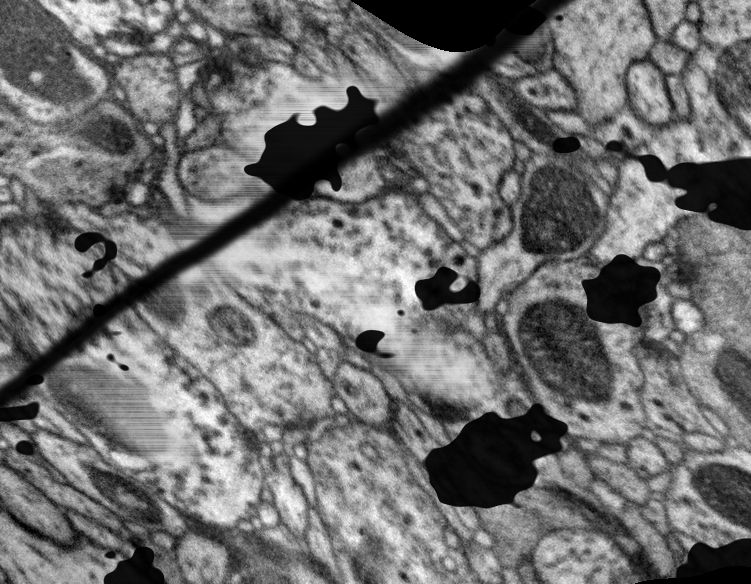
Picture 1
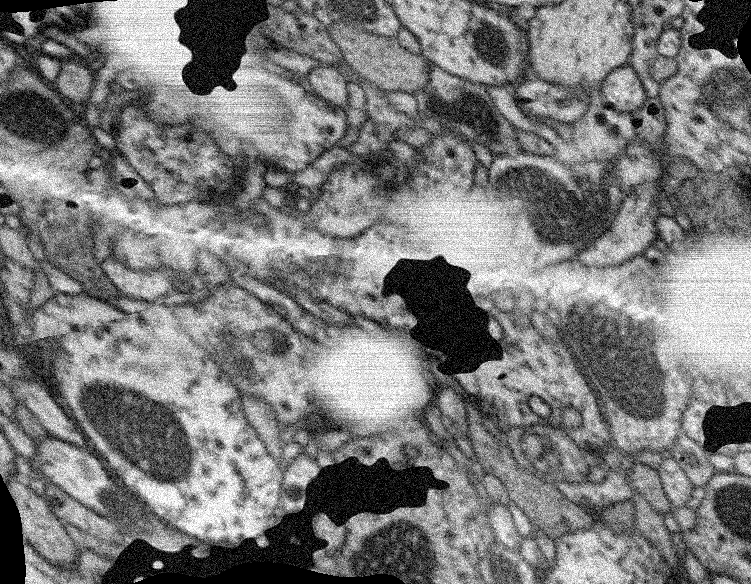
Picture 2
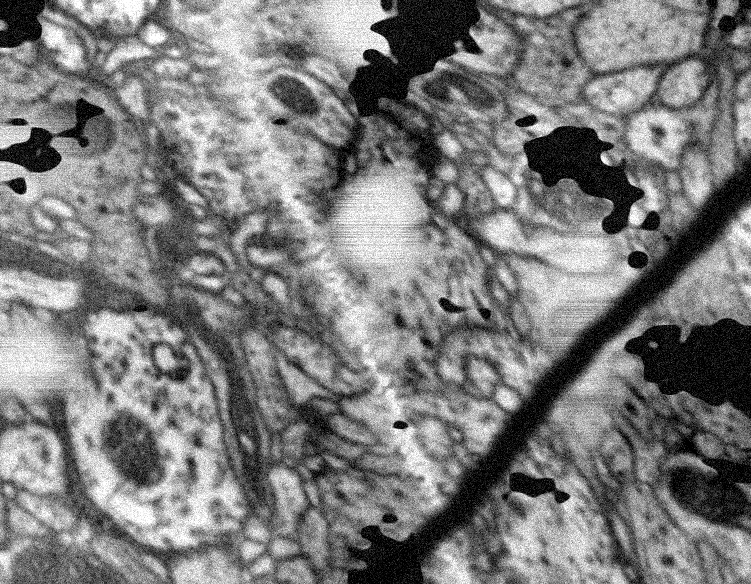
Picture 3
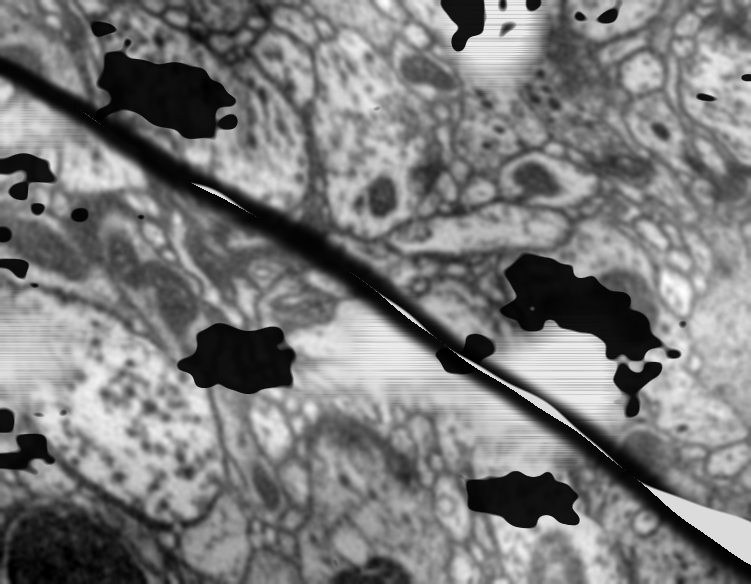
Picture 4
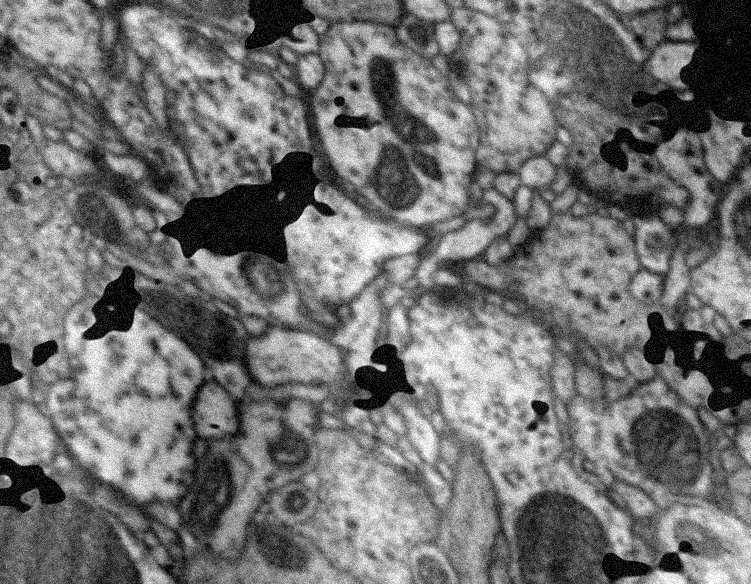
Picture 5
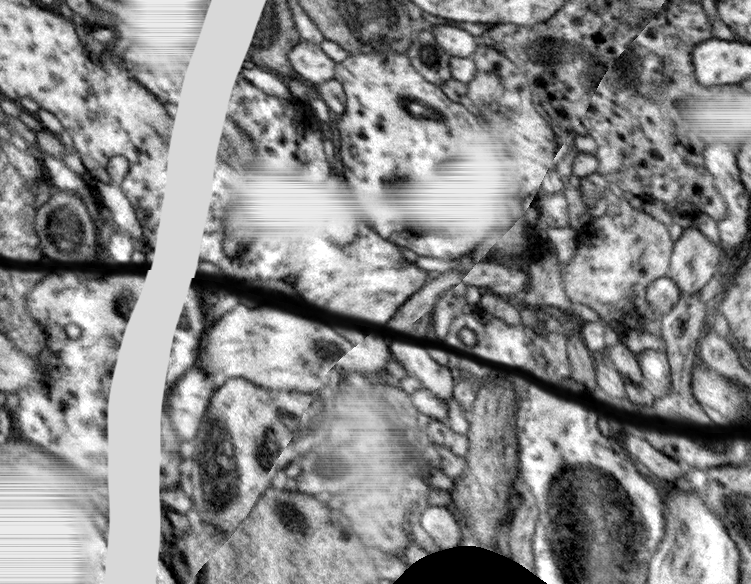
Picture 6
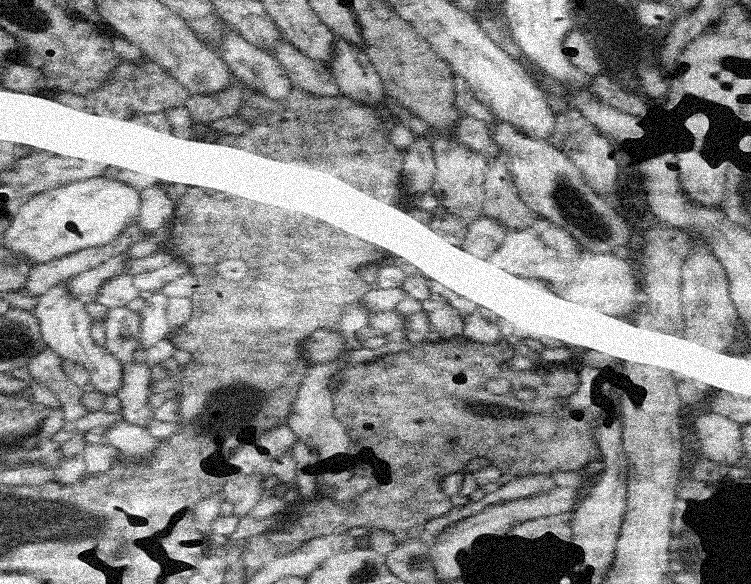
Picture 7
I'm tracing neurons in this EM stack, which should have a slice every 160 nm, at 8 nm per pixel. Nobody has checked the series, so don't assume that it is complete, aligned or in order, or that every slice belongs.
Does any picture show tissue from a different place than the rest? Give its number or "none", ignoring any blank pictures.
7

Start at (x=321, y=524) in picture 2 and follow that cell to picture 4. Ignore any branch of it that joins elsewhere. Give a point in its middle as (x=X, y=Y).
(x=295, y=480)

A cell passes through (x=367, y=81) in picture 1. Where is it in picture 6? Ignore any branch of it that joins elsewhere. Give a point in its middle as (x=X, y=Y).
(x=308, y=59)

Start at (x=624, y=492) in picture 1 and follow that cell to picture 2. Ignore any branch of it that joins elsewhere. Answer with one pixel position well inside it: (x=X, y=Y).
(x=646, y=480)

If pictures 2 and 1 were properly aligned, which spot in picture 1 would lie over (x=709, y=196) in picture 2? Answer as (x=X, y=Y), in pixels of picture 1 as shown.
(x=701, y=222)

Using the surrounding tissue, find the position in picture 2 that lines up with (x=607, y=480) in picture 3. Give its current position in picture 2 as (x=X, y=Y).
(x=665, y=512)

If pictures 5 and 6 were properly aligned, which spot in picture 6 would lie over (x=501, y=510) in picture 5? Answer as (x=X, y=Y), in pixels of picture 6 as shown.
(x=523, y=478)

